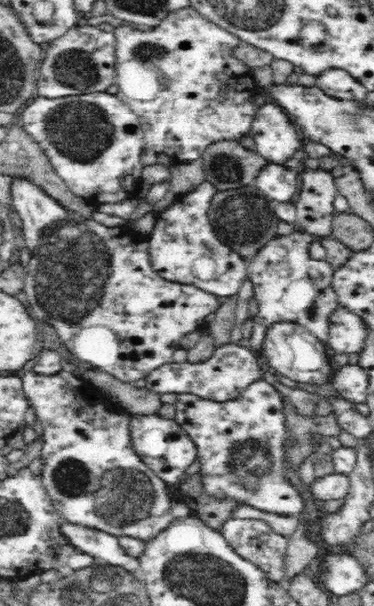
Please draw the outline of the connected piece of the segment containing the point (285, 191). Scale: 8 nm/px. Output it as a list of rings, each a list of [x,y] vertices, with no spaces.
[[[275,163],[265,166],[262,169],[254,185],[272,205],[290,203],[290,200],[298,192],[296,172]]]

